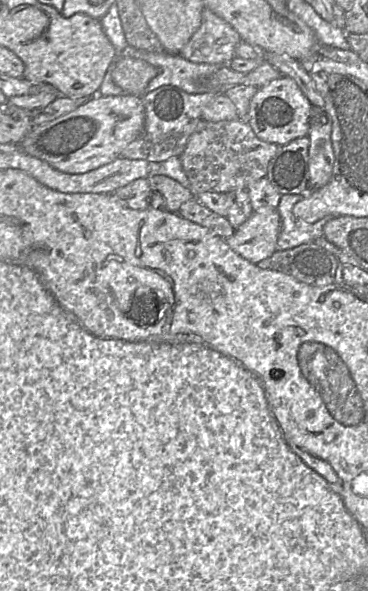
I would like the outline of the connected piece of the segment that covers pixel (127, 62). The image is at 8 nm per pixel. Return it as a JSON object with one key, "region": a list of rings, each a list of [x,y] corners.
{"region":[[[124,56],[116,58],[112,79],[126,95],[142,96],[149,82],[159,73],[159,68],[142,59]]]}

